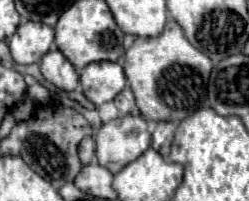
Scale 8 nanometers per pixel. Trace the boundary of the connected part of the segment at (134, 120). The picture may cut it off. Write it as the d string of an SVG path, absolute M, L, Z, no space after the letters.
M127 114L103 124L95 136L95 144L99 164L117 174L149 148L151 134L141 116Z

